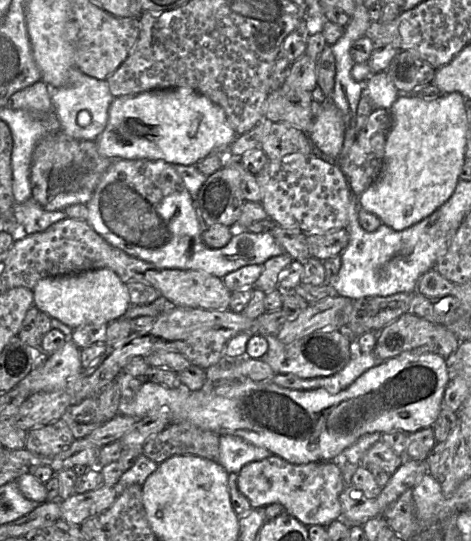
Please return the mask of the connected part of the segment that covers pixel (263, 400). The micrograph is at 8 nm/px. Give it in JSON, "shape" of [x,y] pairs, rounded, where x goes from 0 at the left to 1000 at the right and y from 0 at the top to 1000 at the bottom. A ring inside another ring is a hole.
{"shape":[[[900,649],[856,651],[849,656],[826,662],[820,667],[805,669],[803,675],[775,686],[743,713],[720,725],[705,726],[688,717],[658,721],[622,721],[597,715],[575,702],[556,704],[510,704],[488,710],[476,717],[461,717],[450,726],[435,723],[403,721],[395,712],[384,710],[376,717],[355,717],[329,706],[304,706],[295,723],[278,739],[255,738],[251,763],[285,771],[301,773],[321,762],[357,762],[363,769],[363,780],[397,778],[418,789],[461,800],[463,804],[497,804],[516,813],[571,832],[580,841],[592,843],[620,858],[652,858],[658,854],[713,854],[713,847],[730,830],[754,819],[764,808],[783,800],[817,800],[828,797],[858,797],[860,800],[877,800],[881,797],[917,789],[926,778],[938,754],[941,732],[945,719],[955,704],[947,665],[938,658]]]}

